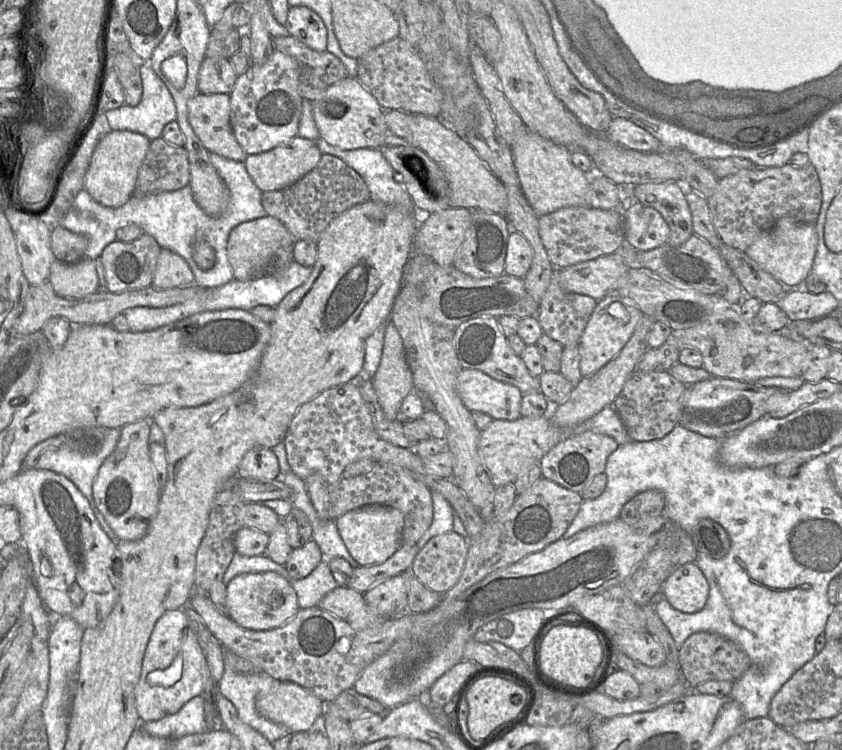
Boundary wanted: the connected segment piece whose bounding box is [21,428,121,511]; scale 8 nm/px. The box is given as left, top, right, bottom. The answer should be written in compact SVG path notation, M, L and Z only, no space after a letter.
M119 428L106 429L101 448L92 454L84 454L76 451L68 446L63 440L57 439L56 437L47 439L37 444L29 451L23 460L21 471L31 469L49 470L65 476L73 482L87 498L94 511L97 507L93 497L93 483L104 461L111 455L111 452L115 450L120 438L120 432L121 429Z

